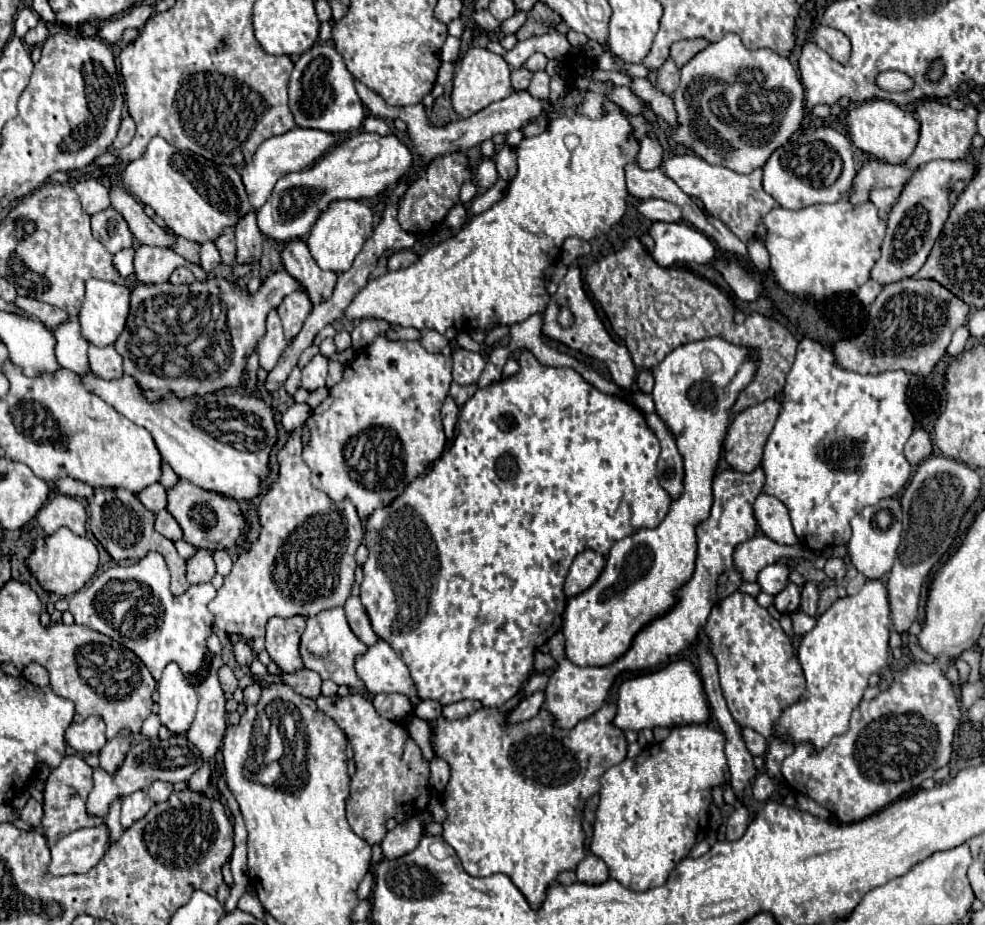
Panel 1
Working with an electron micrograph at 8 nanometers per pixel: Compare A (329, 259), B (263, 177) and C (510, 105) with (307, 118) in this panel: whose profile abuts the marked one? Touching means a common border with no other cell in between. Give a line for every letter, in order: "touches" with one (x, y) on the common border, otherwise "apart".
A: apart
B: touches (317, 128)
C: touches (359, 97)

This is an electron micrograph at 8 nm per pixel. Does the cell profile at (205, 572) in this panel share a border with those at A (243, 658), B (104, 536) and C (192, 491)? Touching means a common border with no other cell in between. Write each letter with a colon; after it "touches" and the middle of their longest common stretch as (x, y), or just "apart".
A: apart
B: touches (185, 573)
C: touches (205, 548)

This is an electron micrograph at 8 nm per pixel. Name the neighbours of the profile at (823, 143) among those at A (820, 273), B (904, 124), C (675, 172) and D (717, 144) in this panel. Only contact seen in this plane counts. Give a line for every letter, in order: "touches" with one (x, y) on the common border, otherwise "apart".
A: touches (812, 204)
B: touches (850, 140)
C: touches (765, 191)
D: touches (779, 146)

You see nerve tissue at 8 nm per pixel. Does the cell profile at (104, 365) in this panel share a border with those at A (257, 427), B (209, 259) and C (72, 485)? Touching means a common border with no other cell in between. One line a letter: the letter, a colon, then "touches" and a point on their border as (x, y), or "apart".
A: touches (105, 379)
B: apart
C: apart

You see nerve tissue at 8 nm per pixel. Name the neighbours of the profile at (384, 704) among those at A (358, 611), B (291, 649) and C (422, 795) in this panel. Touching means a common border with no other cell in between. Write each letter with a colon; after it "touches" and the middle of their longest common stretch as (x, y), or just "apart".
A: apart
B: apart
C: touches (381, 714)

